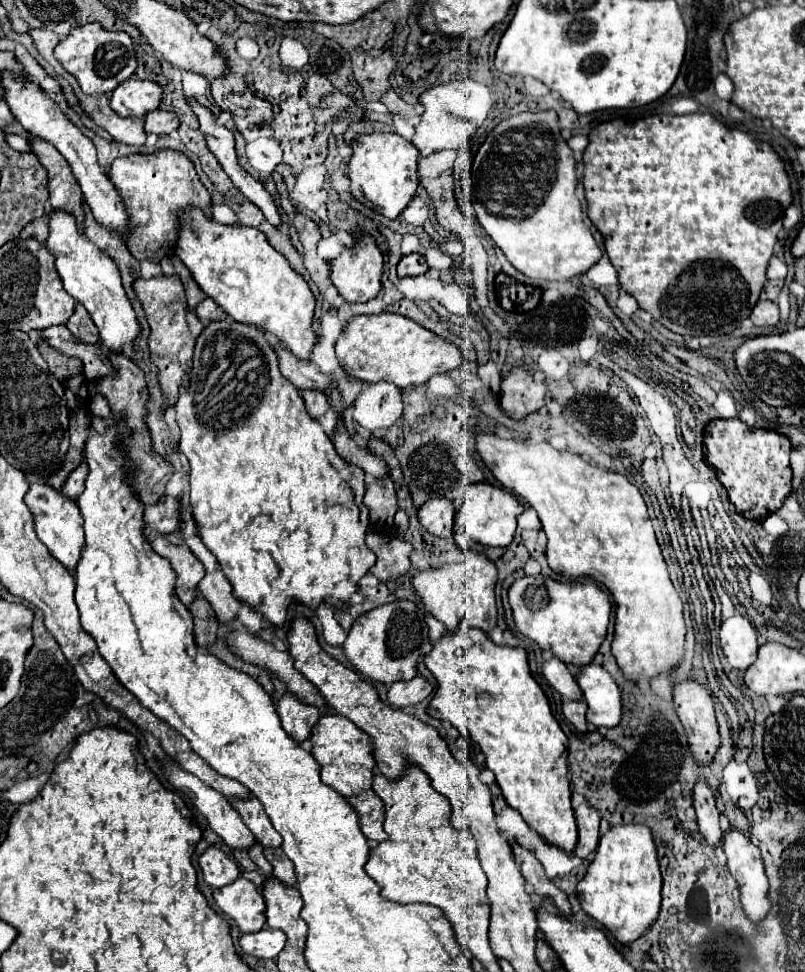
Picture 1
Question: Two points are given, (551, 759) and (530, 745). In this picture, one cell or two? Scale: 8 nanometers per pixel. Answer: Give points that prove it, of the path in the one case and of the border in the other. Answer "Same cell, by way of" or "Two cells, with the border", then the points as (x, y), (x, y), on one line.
Same cell, by way of (539, 757)

